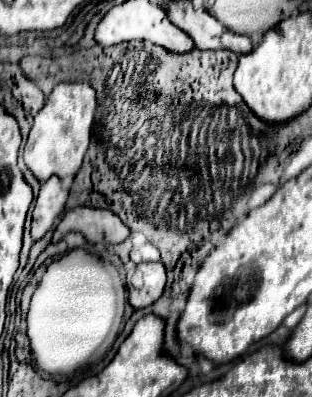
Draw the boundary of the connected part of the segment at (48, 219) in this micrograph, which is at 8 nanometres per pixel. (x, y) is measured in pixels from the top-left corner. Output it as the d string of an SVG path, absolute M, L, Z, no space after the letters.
M51 177L47 179L37 195L35 209L33 209L33 221L31 221L31 239L39 241L55 223L55 219L63 213L67 201L67 191L61 189L61 181Z

